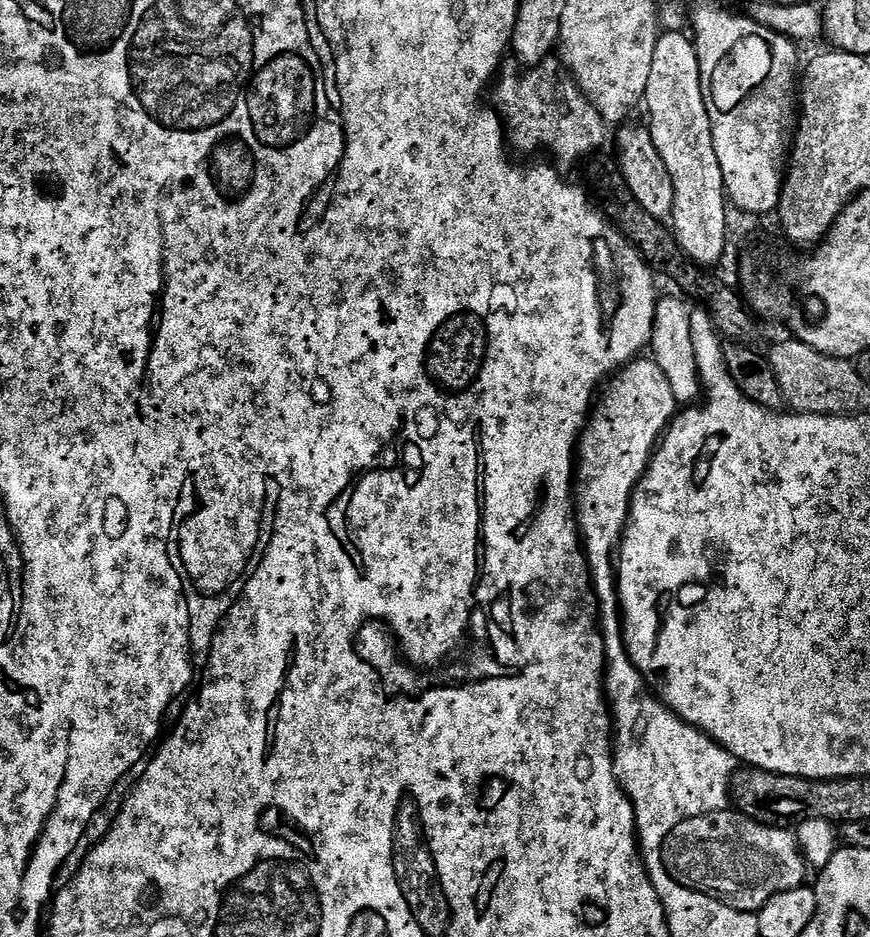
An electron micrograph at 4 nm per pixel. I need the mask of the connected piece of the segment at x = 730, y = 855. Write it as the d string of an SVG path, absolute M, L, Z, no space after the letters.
M735 810L695 816L674 826L670 838L666 838L664 865L682 886L693 888L695 892L704 892L707 896L715 896L745 914L756 914L766 906L766 902L770 902L770 898L805 883L806 861L800 850L797 833L787 832L784 828L787 827L773 826L768 822L754 820L751 816L742 816Z

